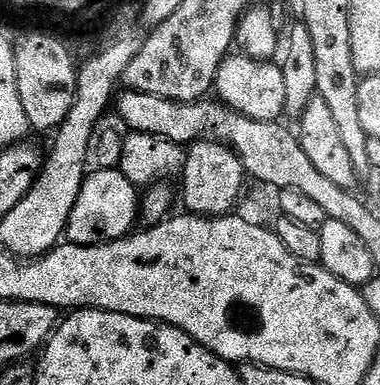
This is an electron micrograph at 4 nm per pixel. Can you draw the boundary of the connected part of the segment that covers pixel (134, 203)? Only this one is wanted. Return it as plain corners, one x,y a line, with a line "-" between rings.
118,168
87,173
76,208
66,225
65,241
71,246
99,246
125,238
140,222
140,190

